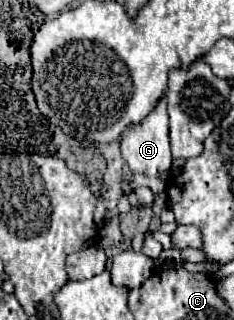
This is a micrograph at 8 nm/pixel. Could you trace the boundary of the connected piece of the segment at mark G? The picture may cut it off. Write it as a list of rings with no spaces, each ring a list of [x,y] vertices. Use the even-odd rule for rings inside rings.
[[[162,96],[152,112],[146,116],[146,120],[138,122],[138,124],[130,124],[122,138],[122,156],[126,160],[126,164],[130,166],[130,170],[134,174],[148,174],[154,176],[158,172],[164,172],[172,166],[172,156],[170,156],[170,138],[168,138],[168,112],[166,112],[166,96]]]

